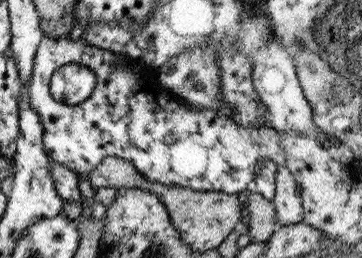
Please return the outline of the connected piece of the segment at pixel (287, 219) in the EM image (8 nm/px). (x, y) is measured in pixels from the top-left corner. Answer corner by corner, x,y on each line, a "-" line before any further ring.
273,167
276,169
276,172
274,172
275,193
272,205
275,210
276,226
283,227
284,225
300,223
303,211
294,178
286,167

